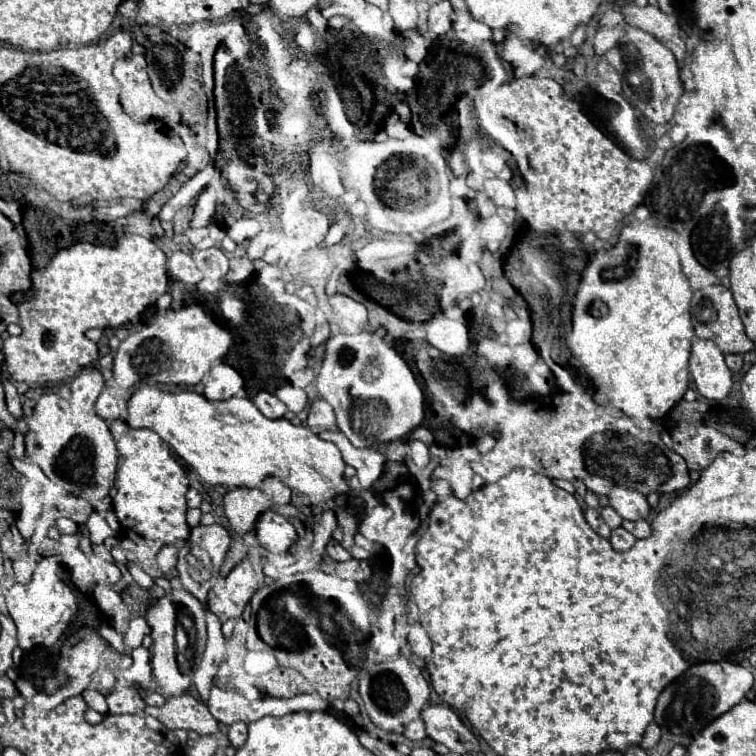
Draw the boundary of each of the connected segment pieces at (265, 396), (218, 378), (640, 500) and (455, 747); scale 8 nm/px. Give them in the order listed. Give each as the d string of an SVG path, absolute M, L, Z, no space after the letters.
M259 391L253 397L253 403L257 405L257 409L265 415L265 417L283 417L287 413L285 403L281 403L273 393L269 391Z
M215 363L211 371L203 377L205 383L205 397L213 401L222 401L229 397L248 397L245 391L245 381L231 365Z
M613 487L607 495L609 505L625 519L639 519L647 517L649 505L645 501L645 495L627 487Z
M429 701L425 703L425 709L421 709L421 719L425 723L425 735L447 745L451 751L467 753L479 749L475 735L459 721L453 707Z

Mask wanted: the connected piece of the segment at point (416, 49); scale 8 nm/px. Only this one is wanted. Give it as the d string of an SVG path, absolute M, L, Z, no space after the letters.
M411 31L409 33L409 43L405 47L405 57L411 59L411 61L415 61L415 63L419 63L425 57L425 51L427 51L427 47L425 47L423 37L419 33Z

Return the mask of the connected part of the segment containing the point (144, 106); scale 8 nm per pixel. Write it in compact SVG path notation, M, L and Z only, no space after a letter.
M139 53L125 55L115 63L113 75L121 85L121 105L131 117L135 119L161 117L169 125L181 121L179 111L155 93L147 73L147 61L143 55Z

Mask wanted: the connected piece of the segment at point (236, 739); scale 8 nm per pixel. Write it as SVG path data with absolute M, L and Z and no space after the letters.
M241 721L233 723L233 725L229 727L227 737L229 737L229 743L231 743L233 747L241 747L241 745L245 743L245 739L247 739L247 725L241 723Z

